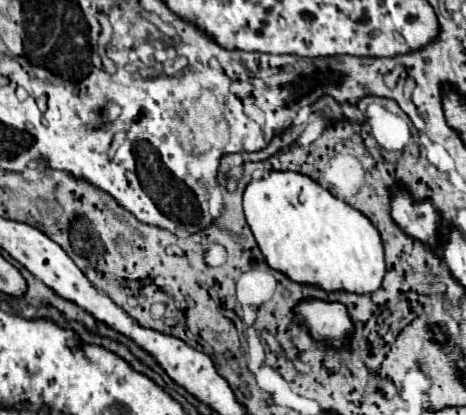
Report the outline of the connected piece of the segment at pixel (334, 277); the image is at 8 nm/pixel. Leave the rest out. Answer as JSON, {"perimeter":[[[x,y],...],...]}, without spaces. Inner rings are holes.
{"perimeter":[[[271,170],[267,178],[251,180],[243,194],[243,210],[267,264],[291,280],[355,294],[371,294],[381,286],[385,260],[377,228],[309,176]]]}

